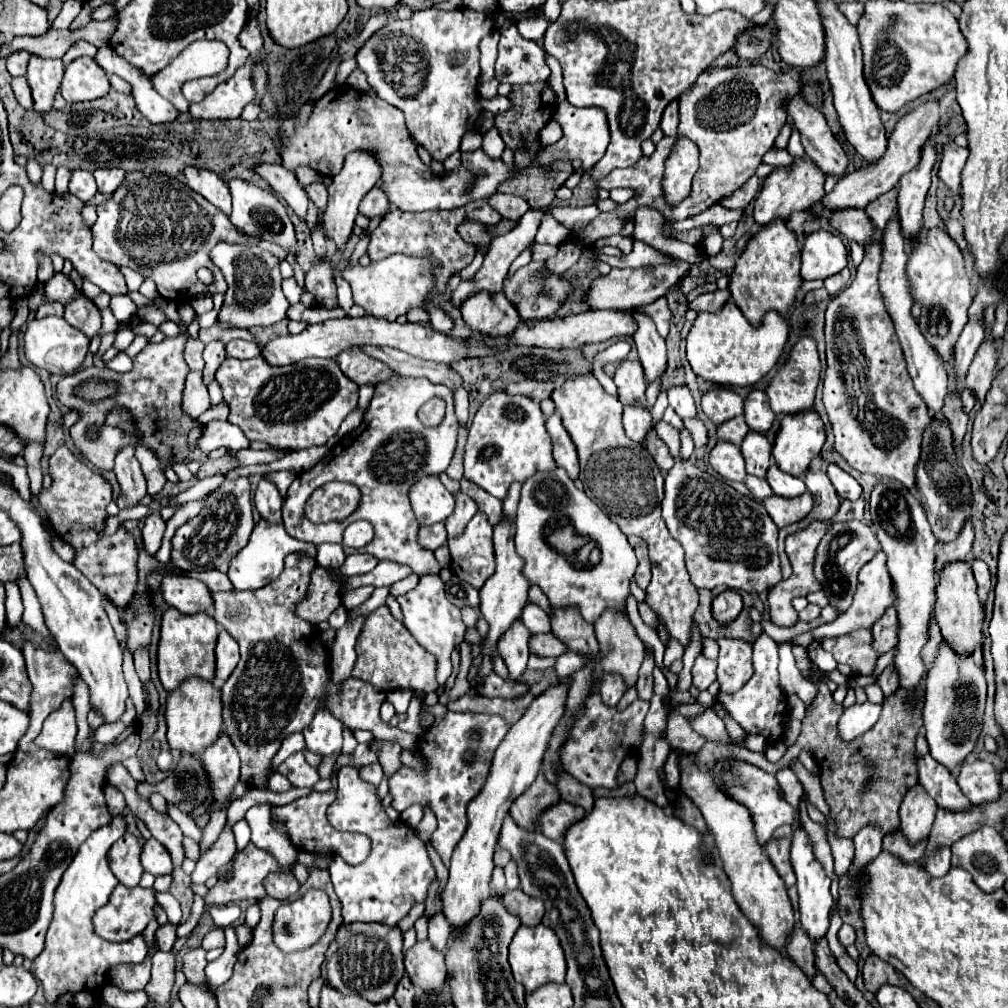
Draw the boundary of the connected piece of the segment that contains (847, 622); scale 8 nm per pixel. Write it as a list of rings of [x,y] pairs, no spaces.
[[[878,551],[878,555],[874,559],[870,559],[862,569],[860,569],[860,575],[858,575],[858,589],[854,593],[854,603],[852,607],[840,615],[836,621],[826,623],[818,626],[817,628],[798,635],[796,639],[792,639],[792,643],[800,643],[800,645],[808,645],[810,639],[822,639],[822,637],[835,637],[844,635],[844,633],[850,633],[854,629],[860,629],[860,627],[866,627],[870,629],[882,615],[884,611],[892,605],[892,581],[888,579],[888,569],[884,567],[884,553]]]

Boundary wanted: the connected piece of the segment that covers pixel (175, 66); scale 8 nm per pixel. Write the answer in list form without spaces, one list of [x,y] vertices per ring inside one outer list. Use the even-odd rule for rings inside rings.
[[[216,39],[196,41],[196,43],[188,45],[164,71],[160,71],[156,77],[152,77],[152,85],[154,85],[154,89],[156,89],[164,99],[168,99],[178,111],[188,111],[190,103],[184,99],[180,87],[182,87],[186,81],[192,81],[192,79],[220,75],[220,73],[228,67],[228,57],[230,57],[230,51],[228,51],[228,47],[226,47],[224,43],[220,43],[220,41],[216,41]]]

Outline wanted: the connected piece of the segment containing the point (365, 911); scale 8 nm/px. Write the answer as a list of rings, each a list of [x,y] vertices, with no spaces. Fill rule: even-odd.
[[[343,766],[337,776],[337,795],[336,801],[330,805],[328,811],[328,821],[334,829],[350,829],[350,831],[358,831],[364,833],[372,839],[372,851],[368,855],[368,859],[360,865],[348,865],[342,857],[334,855],[328,867],[336,895],[342,903],[342,917],[344,923],[352,923],[352,921],[376,921],[376,923],[384,923],[388,927],[396,927],[400,923],[400,919],[404,919],[410,911],[410,907],[417,902],[424,903],[430,881],[434,879],[434,867],[428,859],[428,853],[424,849],[422,839],[414,833],[412,827],[404,825],[402,821],[390,821],[388,815],[384,813],[378,797],[376,797],[376,787],[370,783],[364,783],[358,777],[358,769],[354,766]]]

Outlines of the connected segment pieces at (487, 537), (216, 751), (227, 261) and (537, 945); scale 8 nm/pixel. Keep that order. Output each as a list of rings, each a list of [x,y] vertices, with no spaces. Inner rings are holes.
[[[476,513],[458,539],[448,543],[452,555],[452,571],[480,589],[484,581],[494,573],[494,547],[492,525],[484,519],[484,513]]]
[[[220,733],[220,737],[204,751],[202,759],[212,783],[212,809],[216,809],[230,797],[232,787],[240,777],[240,755],[232,739],[226,733]]]
[[[218,243],[212,249],[212,261],[220,267],[228,281],[228,291],[224,293],[224,305],[218,313],[218,325],[230,327],[230,329],[250,329],[250,327],[266,327],[286,317],[286,309],[290,303],[286,301],[280,283],[280,267],[278,259],[260,249],[258,245],[252,247],[240,247],[240,245],[228,245]]]
[[[522,925],[510,943],[510,967],[512,967],[514,979],[524,985],[526,993],[546,985],[550,981],[564,983],[566,961],[564,961],[564,951],[560,947],[560,941],[556,939],[556,933],[546,925],[536,925],[536,927]]]

